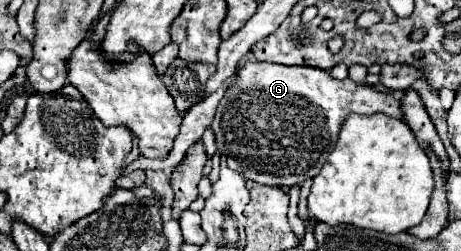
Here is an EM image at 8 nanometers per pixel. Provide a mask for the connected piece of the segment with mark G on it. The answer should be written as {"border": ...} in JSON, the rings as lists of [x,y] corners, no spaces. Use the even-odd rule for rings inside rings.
{"border":[[[246,62],[238,70],[236,84],[226,90],[218,114],[214,116],[212,130],[216,134],[218,152],[226,156],[226,164],[238,170],[246,180],[270,186],[296,186],[308,178],[314,178],[326,164],[336,140],[340,126],[348,114],[386,114],[404,120],[400,102],[386,92],[378,92],[372,86],[356,84],[350,78],[336,80],[324,70],[314,70],[308,66],[282,66],[270,62]]]}

